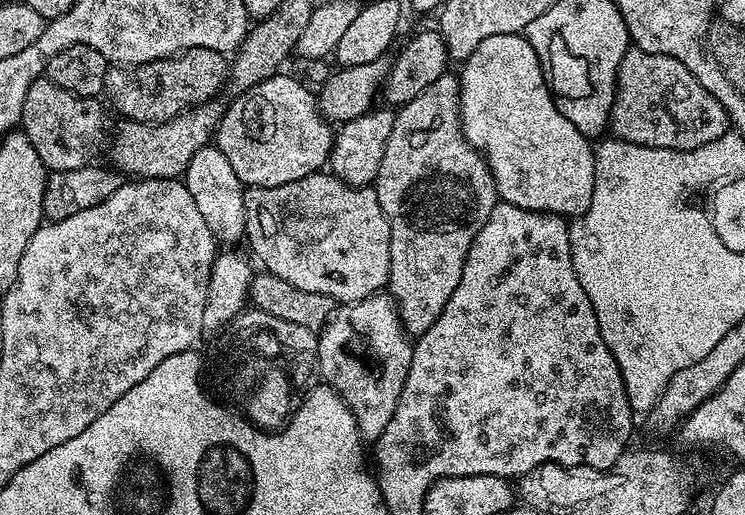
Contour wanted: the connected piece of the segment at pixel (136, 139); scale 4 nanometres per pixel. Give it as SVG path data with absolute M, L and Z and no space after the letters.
M219 99L189 108L173 120L161 124L143 124L137 120L121 119L116 128L116 137L111 137L112 160L121 173L145 180L175 180L183 177L190 166L190 158L198 154L213 139L224 117L225 105Z

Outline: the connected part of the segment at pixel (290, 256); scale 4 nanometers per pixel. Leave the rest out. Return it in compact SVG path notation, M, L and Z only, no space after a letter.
M313 172L298 182L282 186L248 188L244 198L246 244L261 260L263 267L278 278L310 294L328 296L333 302L352 304L377 295L387 285L390 270L390 226L378 202L375 187L353 188L336 176Z

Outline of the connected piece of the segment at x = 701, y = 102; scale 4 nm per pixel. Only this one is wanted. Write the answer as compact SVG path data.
M629 47L618 66L616 97L610 113L610 132L615 139L689 152L714 142L729 128L728 115L718 98L678 58Z

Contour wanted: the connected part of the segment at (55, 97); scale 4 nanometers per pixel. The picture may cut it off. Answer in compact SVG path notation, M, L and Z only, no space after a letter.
M48 80L43 81L39 88L33 88L26 94L19 123L34 150L38 150L38 158L42 158L45 168L58 172L89 167L91 160L88 159L106 144L104 131L108 128L108 120L100 109L101 101L96 98L70 98L69 93Z

